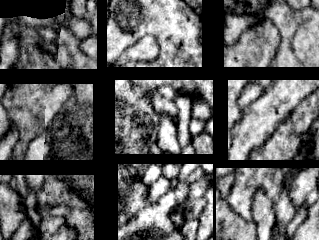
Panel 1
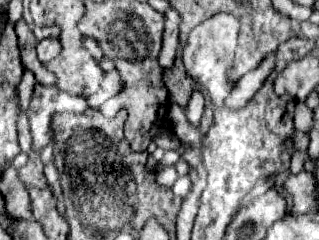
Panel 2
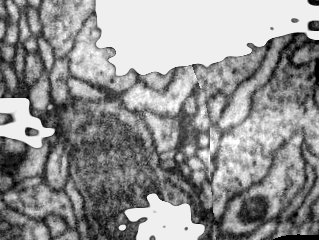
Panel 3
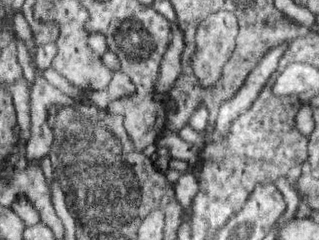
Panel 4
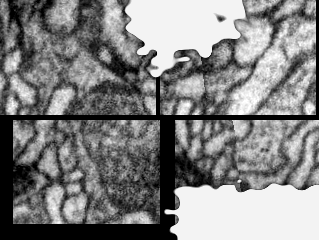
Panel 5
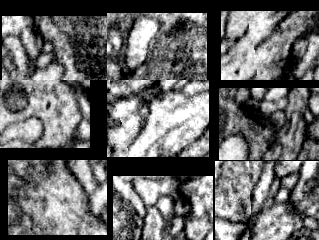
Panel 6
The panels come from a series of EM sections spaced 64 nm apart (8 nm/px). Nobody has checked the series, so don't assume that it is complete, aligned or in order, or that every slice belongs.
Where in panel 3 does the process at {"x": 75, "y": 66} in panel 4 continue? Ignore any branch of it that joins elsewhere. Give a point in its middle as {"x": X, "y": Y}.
{"x": 92, "y": 59}

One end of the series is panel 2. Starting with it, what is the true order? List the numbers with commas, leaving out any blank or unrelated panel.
2, 4, 3, 5, 6, 1

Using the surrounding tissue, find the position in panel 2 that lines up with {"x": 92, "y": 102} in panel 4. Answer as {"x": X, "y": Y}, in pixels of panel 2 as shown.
{"x": 91, "y": 102}

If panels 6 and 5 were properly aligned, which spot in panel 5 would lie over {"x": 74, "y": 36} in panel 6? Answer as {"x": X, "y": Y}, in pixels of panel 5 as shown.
{"x": 108, "y": 164}

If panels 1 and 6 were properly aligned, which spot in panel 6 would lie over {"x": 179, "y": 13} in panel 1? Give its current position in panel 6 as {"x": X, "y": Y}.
{"x": 66, "y": 97}

